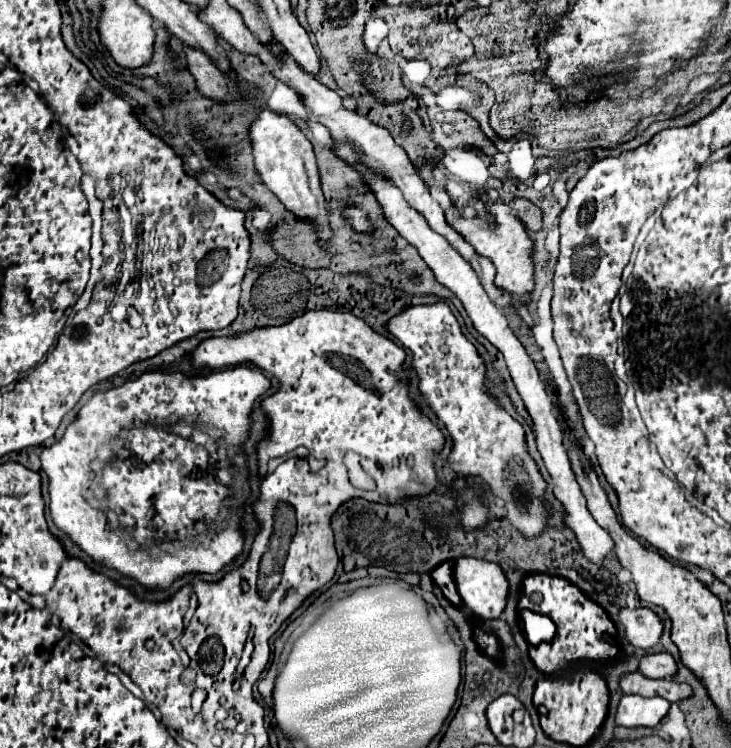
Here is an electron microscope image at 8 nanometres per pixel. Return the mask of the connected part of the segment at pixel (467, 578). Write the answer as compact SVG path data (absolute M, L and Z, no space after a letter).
M462 556L454 560L454 582L464 606L480 618L498 618L506 604L508 582L498 564Z

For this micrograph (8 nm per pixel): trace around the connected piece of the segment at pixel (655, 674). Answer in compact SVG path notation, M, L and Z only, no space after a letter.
M668 652L646 654L640 658L638 670L648 678L668 678L676 674L676 662Z

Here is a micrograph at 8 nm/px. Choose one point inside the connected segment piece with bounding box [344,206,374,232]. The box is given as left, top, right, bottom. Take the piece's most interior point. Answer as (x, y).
(357, 218)

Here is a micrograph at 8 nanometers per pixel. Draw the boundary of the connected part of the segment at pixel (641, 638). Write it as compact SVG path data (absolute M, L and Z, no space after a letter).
M620 608L618 612L620 624L624 626L626 640L638 648L652 648L658 644L660 634L664 630L662 620L648 608Z

